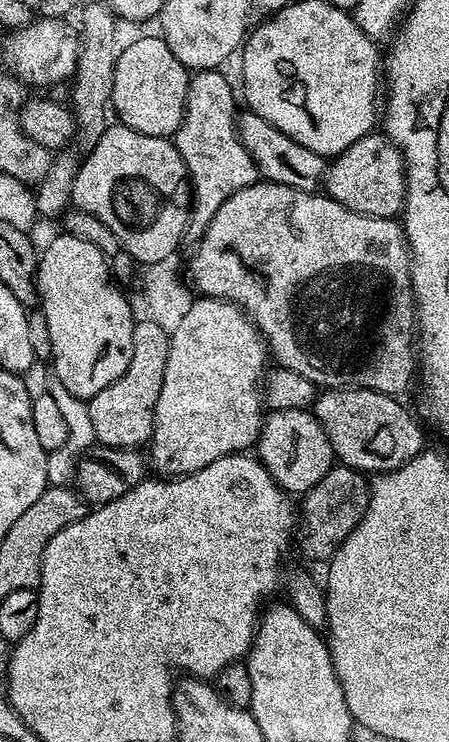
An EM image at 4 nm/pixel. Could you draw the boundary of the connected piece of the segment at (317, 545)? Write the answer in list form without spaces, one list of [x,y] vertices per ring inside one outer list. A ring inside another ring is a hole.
[[[336,462],[333,463],[331,470],[326,474],[326,478],[322,478],[322,482],[318,482],[318,486],[314,486],[310,491],[303,493],[304,505],[301,503],[298,508],[298,544],[300,540],[301,550],[310,559],[321,560],[321,562],[332,559],[332,556],[338,550],[338,546],[351,534],[354,526],[358,526],[362,514],[366,514],[368,486],[369,481],[366,479],[365,473],[356,472],[354,469]]]

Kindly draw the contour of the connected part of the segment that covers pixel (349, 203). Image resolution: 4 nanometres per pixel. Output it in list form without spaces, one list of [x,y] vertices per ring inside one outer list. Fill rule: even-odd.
[[[373,130],[367,136],[358,138],[354,146],[346,146],[346,150],[331,157],[322,184],[327,195],[342,206],[363,216],[391,220],[403,211],[407,188],[404,156],[383,131]]]

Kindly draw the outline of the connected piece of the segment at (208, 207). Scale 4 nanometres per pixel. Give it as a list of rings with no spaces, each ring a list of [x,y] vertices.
[[[215,68],[196,70],[191,73],[188,81],[184,117],[174,137],[178,154],[182,154],[182,162],[186,162],[188,179],[192,185],[192,206],[186,233],[187,239],[189,241],[192,239],[192,242],[199,241],[200,237],[203,236],[204,231],[208,229],[208,224],[214,218],[214,214],[218,214],[218,206],[222,206],[222,202],[226,202],[226,198],[230,198],[230,194],[238,194],[238,190],[249,188],[258,180],[254,158],[250,158],[250,154],[246,154],[246,146],[242,146],[236,133],[237,89],[236,92],[232,89],[231,82],[222,73],[223,71]]]

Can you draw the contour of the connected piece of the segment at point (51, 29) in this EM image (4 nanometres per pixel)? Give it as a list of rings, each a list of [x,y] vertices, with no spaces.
[[[36,18],[32,23],[26,25],[24,28],[17,28],[9,31],[8,41],[4,44],[4,60],[8,63],[7,71],[13,76],[16,76],[27,86],[34,86],[44,88],[47,84],[58,84],[62,80],[66,81],[76,71],[76,64],[79,61],[80,52],[80,38],[79,35],[72,28],[60,18]]]

